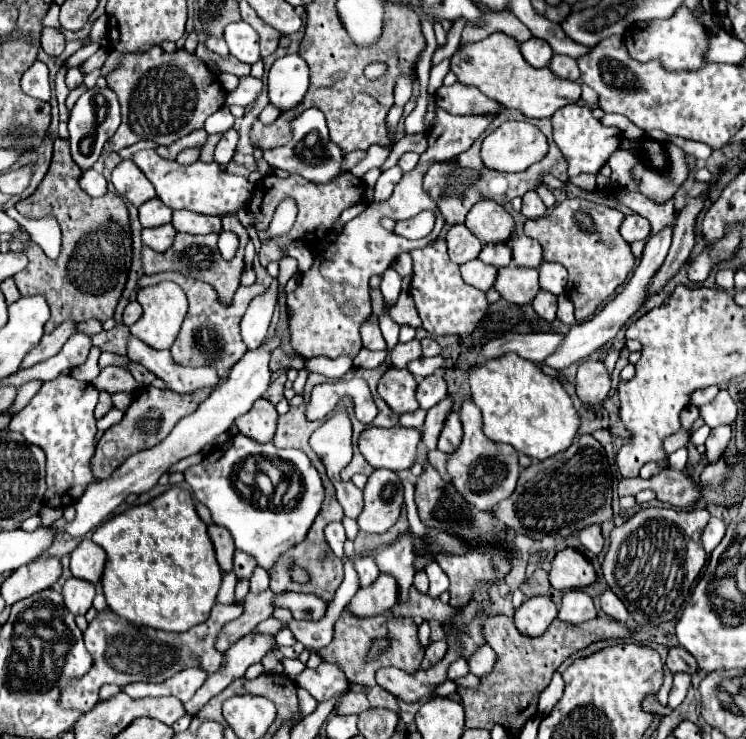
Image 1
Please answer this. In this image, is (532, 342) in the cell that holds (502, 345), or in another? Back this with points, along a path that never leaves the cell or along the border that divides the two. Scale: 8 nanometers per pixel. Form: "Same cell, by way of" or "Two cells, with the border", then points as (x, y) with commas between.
Same cell, by way of (517, 345)

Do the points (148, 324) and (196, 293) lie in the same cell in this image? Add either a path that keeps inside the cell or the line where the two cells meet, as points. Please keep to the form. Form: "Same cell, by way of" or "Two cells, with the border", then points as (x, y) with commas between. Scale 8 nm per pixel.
Two cells, with the border (140, 288), (158, 285), (167, 280), (176, 283), (184, 289), (188, 299), (188, 311), (177, 339), (175, 339), (170, 350)

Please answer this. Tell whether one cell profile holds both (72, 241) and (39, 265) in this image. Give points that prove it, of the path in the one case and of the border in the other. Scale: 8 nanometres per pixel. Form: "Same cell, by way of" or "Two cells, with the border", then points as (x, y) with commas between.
Same cell, by way of (54, 271)

